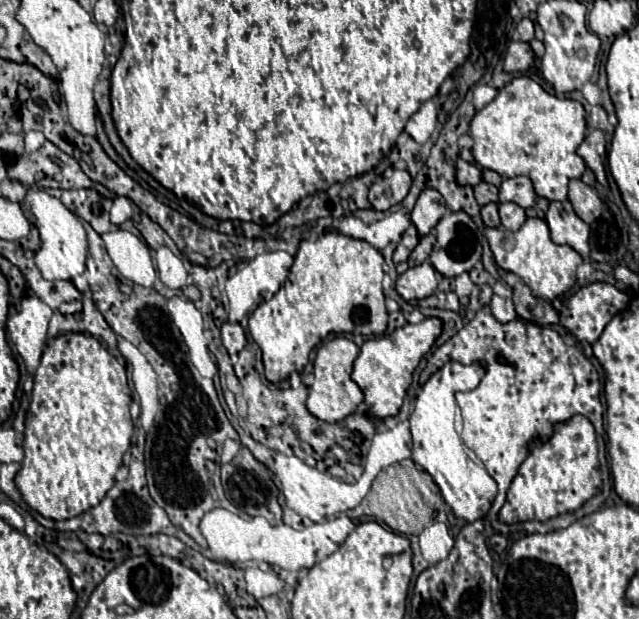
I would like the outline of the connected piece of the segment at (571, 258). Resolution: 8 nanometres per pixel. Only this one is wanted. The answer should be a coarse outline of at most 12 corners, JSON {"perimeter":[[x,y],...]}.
{"perimeter":[[543,219],[517,231],[485,229],[501,269],[535,297],[575,283],[581,255],[555,245]]}

